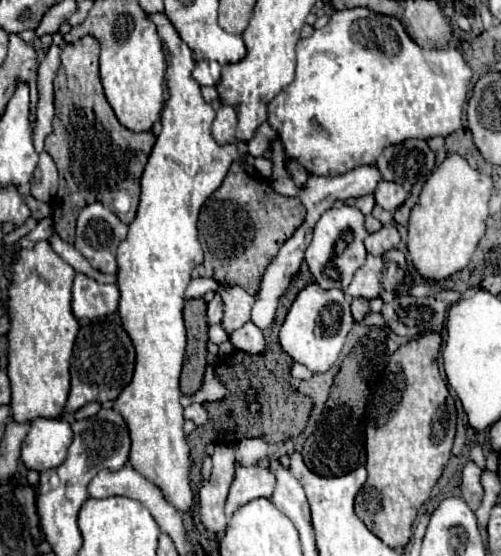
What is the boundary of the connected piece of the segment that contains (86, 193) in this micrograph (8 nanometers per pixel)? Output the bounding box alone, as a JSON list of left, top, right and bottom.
[45,36,155,242]

